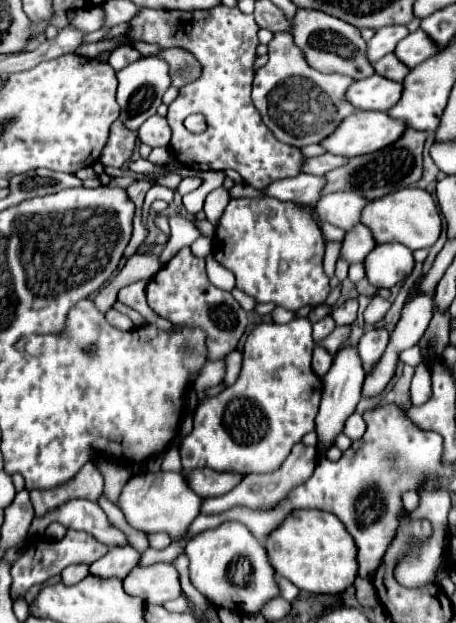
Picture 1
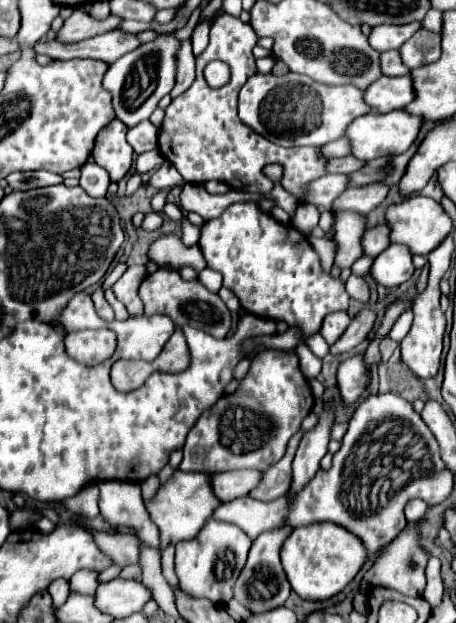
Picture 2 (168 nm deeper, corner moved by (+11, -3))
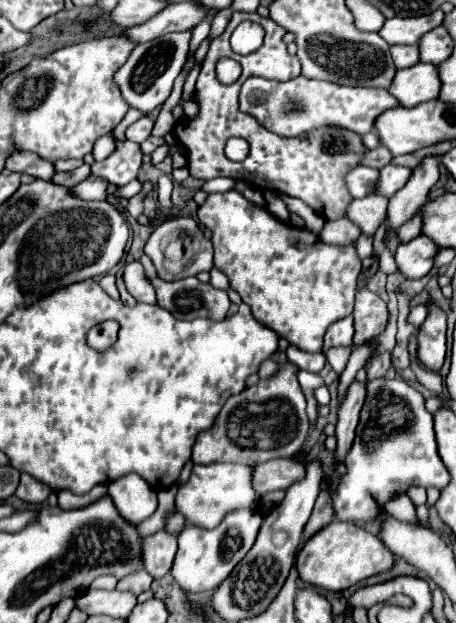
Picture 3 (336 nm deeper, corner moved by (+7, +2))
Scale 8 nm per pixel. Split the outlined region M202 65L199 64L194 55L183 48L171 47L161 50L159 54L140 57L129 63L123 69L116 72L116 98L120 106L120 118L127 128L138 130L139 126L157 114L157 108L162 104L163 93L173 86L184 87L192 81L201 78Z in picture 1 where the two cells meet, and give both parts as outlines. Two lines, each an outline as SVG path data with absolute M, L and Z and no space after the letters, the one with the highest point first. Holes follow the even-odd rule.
M171 47L161 50L155 56L167 61L170 65L173 87L184 87L201 78L202 65L194 58L194 55L183 48Z
M153 55L140 57L116 72L116 98L120 106L120 118L127 128L138 130L139 126L157 114L157 108L162 104L163 93L172 86L170 65L167 61Z

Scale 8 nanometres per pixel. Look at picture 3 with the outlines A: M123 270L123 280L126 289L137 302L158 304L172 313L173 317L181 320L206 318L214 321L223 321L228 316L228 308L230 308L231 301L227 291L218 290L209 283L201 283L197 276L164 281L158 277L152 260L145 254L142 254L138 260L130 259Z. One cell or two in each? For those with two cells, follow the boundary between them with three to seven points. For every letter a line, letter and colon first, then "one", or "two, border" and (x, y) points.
A: two, border (136, 260), (143, 267), (145, 276), (153, 287), (157, 303)

